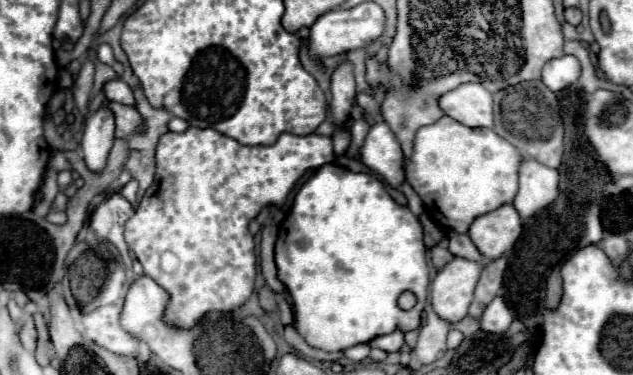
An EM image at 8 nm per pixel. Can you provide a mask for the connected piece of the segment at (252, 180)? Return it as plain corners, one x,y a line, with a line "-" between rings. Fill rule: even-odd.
189,127
185,133
165,133
157,145
157,177
151,189
145,191
133,217
125,223
125,241
137,255
143,271
169,293
169,303
163,315
167,325
181,329
195,327
209,311
235,311
253,293
255,281
255,253
249,221
259,215
265,206
281,207
307,169
317,169
335,161
329,151
331,137
305,135
297,137
283,133
273,145
241,145
215,129

